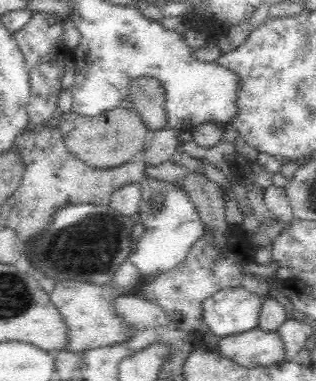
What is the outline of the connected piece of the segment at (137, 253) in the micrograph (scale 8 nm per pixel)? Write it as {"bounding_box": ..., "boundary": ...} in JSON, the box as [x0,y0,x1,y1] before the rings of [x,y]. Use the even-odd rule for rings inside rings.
{"bounding_box":[127,177,206,278],"boundary":[[[147,177],[140,186],[138,213],[140,216],[142,235],[134,238],[127,258],[137,269],[142,278],[147,275],[156,276],[175,268],[187,256],[195,242],[199,242],[205,232],[206,223],[201,219],[197,207],[193,205],[180,181],[162,181]],[[163,192],[165,202],[159,214],[152,214],[149,199],[153,193]]]}

